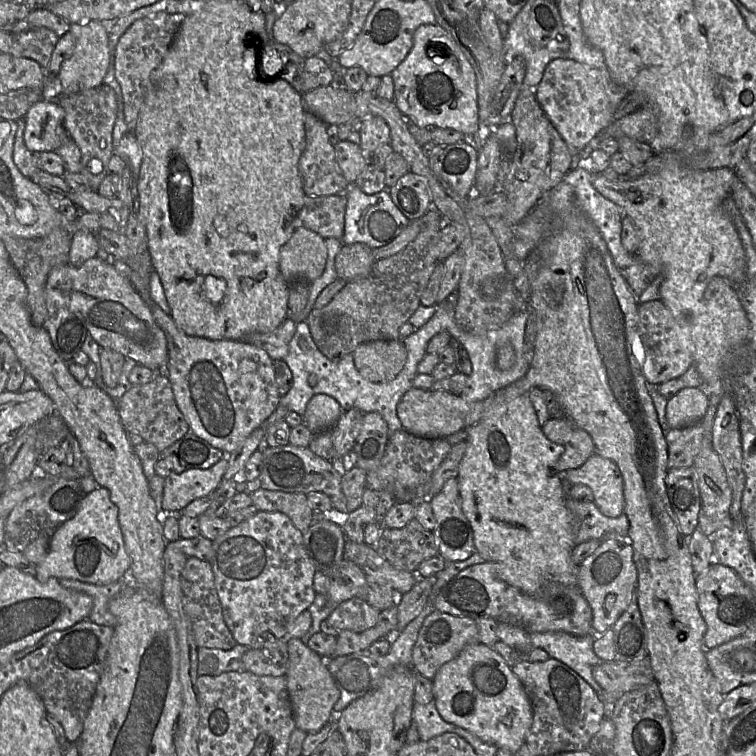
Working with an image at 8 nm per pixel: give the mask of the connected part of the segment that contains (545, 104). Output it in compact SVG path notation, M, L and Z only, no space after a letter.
M554 59L547 64L542 80L535 88L535 97L552 125L565 141L571 154L574 155L576 166L583 165L583 149L589 145L595 136L600 134L614 121L616 107L614 107L614 102L612 102L610 97L607 77L604 76L600 69L575 60Z

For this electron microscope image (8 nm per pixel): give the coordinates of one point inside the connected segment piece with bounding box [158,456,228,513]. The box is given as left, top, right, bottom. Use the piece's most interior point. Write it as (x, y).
(180, 489)

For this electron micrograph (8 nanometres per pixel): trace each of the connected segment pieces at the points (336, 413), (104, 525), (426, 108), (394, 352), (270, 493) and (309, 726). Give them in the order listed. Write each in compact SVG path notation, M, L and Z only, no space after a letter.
M319 394L313 396L308 402L303 421L315 435L332 429L342 413L343 410L340 404L334 398L325 394Z
M98 487L85 495L76 514L61 524L52 535L45 558L36 565L36 579L45 582L50 577L73 579L81 582L105 585L126 579L130 573L130 559L126 552L118 521L118 508L110 500L108 489Z
M437 24L420 25L413 34L413 45L404 60L391 72L394 99L405 118L428 128L452 127L464 134L464 141L475 148L481 147L478 136L479 112L474 70L452 35Z
M402 339L365 342L352 353L356 369L370 382L394 379L407 360L407 349Z
M259 489L250 496L258 511L277 511L285 514L303 534L314 521L314 512L304 493Z
M301 639L287 640L288 670L287 689L290 697L296 728L308 733L318 732L329 722L334 722L334 705L340 691L328 669L327 660L310 649Z

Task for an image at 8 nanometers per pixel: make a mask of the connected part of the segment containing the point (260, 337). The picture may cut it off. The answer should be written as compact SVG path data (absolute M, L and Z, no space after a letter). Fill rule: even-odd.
M286 318L274 331L253 333L244 340L266 351L273 361L283 360L288 354L289 343L295 333L296 323Z

